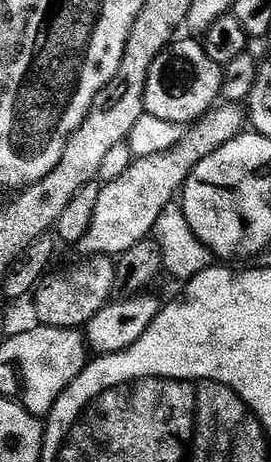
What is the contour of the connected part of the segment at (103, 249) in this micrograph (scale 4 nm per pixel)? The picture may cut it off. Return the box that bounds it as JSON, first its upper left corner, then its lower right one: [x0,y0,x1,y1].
[77,101,245,257]

